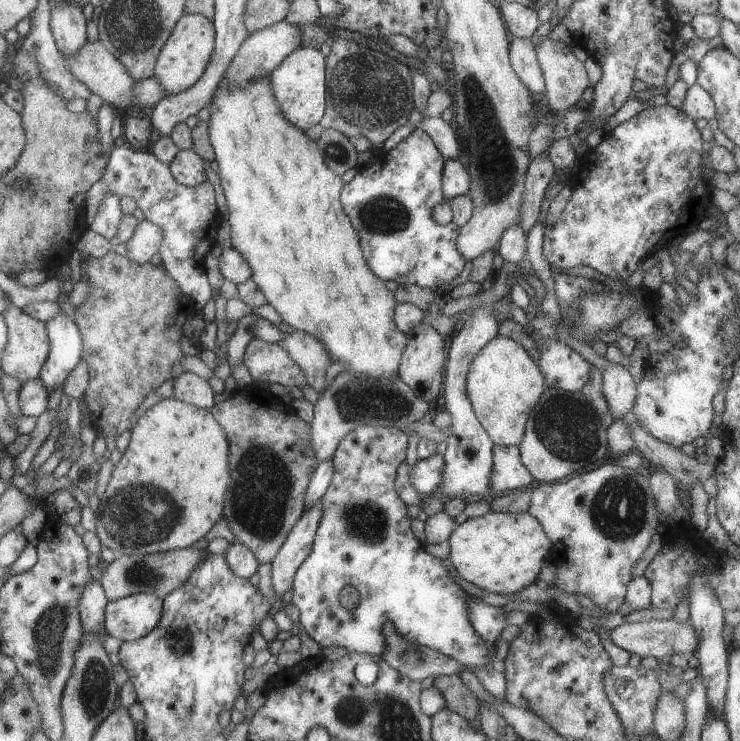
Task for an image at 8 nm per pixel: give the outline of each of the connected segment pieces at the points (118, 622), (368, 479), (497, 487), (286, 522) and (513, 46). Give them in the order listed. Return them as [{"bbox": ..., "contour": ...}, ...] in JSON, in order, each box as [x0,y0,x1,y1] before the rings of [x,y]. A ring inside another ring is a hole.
[{"bbox":[105,593,164,641],"contour":[[[138,593],[108,601],[105,632],[122,641],[134,641],[152,632],[162,620],[164,600],[156,594]]]},{"bbox":[291,425,497,670],"contour":[[[362,425],[358,430],[350,432],[350,434],[338,444],[338,448],[336,448],[336,452],[332,457],[334,478],[332,478],[332,484],[330,484],[328,490],[326,490],[324,496],[322,496],[324,514],[322,515],[322,520],[320,521],[320,526],[316,533],[316,540],[314,540],[312,552],[310,552],[310,556],[302,562],[302,566],[298,568],[298,572],[295,574],[291,602],[299,608],[301,626],[303,626],[308,636],[313,638],[316,643],[322,647],[344,646],[349,652],[366,653],[368,655],[382,657],[382,654],[386,652],[386,640],[384,640],[384,634],[382,634],[382,626],[384,626],[384,622],[392,622],[394,628],[396,628],[396,632],[398,632],[402,638],[438,650],[438,652],[442,652],[442,654],[454,658],[454,660],[460,662],[462,666],[476,670],[476,668],[486,666],[486,664],[497,655],[497,647],[494,643],[486,642],[486,640],[476,632],[474,626],[472,626],[468,618],[468,593],[466,593],[466,591],[462,589],[462,586],[448,574],[448,568],[446,568],[444,560],[426,552],[424,544],[420,542],[420,540],[414,536],[414,532],[412,532],[412,526],[410,526],[410,524],[412,524],[413,518],[408,515],[408,505],[402,502],[401,494],[396,492],[396,470],[398,470],[398,466],[400,466],[402,462],[406,461],[407,448],[408,435],[402,432],[398,426],[373,427],[372,425]],[[346,585],[352,585],[359,592],[359,603],[354,610],[343,607],[339,600],[339,594]]]},{"bbox":[488,445,535,498],"contour":[[[495,445],[493,461],[488,498],[503,492],[535,485],[534,477],[522,464],[519,447]]]},{"bbox":[209,390,319,564],"contour":[[[241,390],[236,391],[236,394],[232,392],[231,395],[209,410],[224,428],[230,444],[231,481],[225,492],[223,518],[228,521],[235,540],[250,548],[260,564],[271,563],[286,542],[290,530],[306,510],[308,485],[312,473],[319,465],[312,450],[312,428],[310,423],[305,422],[288,406],[258,404],[248,394],[242,394]]]},{"bbox":[509,37,544,94],"contour":[[[510,37],[509,41],[509,55],[514,72],[532,94],[544,94],[544,73],[537,59],[536,46],[530,39],[522,37]]]}]

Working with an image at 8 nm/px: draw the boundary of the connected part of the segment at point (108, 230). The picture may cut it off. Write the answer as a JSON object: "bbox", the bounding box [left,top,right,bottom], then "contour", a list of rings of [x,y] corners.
{"bbox":[88,194,125,240],"contour":[[[105,194],[101,197],[102,202],[96,206],[96,213],[92,226],[88,228],[105,236],[108,240],[118,234],[118,225],[125,214],[120,206],[120,198],[117,194]]]}

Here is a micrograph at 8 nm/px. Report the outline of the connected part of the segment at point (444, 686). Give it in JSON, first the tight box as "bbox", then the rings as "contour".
{"bbox":[433,674,480,720],"contour":[[[458,674],[440,675],[434,680],[433,687],[445,698],[446,707],[460,714],[466,720],[476,720],[480,717],[478,698],[466,688],[466,684]]]}

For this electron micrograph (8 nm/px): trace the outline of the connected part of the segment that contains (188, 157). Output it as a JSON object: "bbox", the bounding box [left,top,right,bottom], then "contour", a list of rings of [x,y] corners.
{"bbox":[168,148,207,186],"contour":[[[193,148],[190,150],[179,150],[168,166],[176,182],[184,186],[200,186],[202,182],[207,180],[203,158],[198,156]]]}

